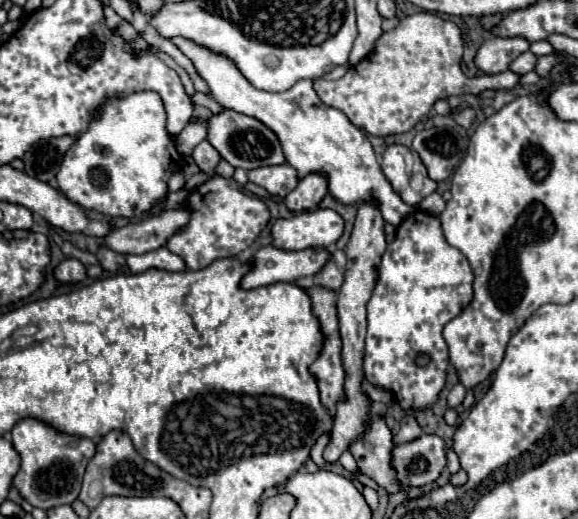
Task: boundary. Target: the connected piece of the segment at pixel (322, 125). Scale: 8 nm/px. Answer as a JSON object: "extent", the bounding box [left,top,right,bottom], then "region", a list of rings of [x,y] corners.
{"extent":[173,37,415,227],"region":[[[177,37],[173,39],[173,43],[195,63],[197,73],[207,81],[217,103],[263,121],[279,137],[287,163],[297,169],[299,179],[307,177],[309,173],[325,175],[329,181],[329,193],[337,201],[345,205],[355,205],[359,201],[373,203],[381,211],[385,223],[391,223],[393,227],[397,227],[407,215],[415,211],[415,207],[407,205],[385,179],[367,135],[359,127],[355,127],[341,111],[327,107],[315,93],[311,79],[299,81],[283,93],[259,91],[239,73],[235,63],[231,63],[227,57],[215,55],[189,39]]]}

